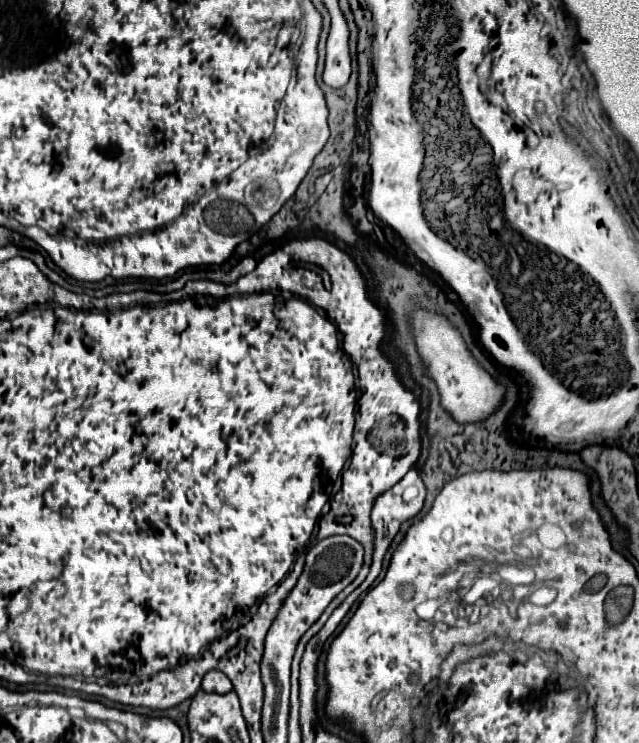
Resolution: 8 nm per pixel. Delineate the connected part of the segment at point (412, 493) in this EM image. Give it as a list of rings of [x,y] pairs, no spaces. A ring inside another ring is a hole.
[[[411,468],[407,474],[405,474],[405,478],[401,480],[401,482],[397,482],[389,492],[385,492],[385,494],[381,494],[381,498],[377,498],[377,504],[375,504],[375,508],[373,508],[373,514],[371,514],[371,522],[373,522],[373,530],[375,530],[375,534],[377,534],[377,540],[375,540],[375,554],[373,554],[373,564],[371,564],[371,572],[369,572],[369,576],[363,580],[363,584],[357,588],[357,590],[353,590],[347,598],[345,598],[345,602],[333,612],[333,620],[331,620],[331,632],[335,632],[337,630],[337,626],[341,624],[341,620],[345,618],[345,614],[349,612],[349,608],[351,608],[351,604],[375,582],[375,578],[379,576],[379,572],[381,572],[381,566],[383,566],[383,556],[385,556],[385,552],[389,550],[389,546],[391,546],[391,542],[393,542],[393,538],[395,538],[395,534],[399,532],[399,528],[401,528],[401,524],[403,522],[407,522],[407,520],[411,520],[413,516],[417,516],[419,512],[421,512],[421,508],[423,508],[423,502],[425,502],[425,484],[423,484],[423,480],[419,478],[419,474],[417,474],[417,470],[415,468]]]

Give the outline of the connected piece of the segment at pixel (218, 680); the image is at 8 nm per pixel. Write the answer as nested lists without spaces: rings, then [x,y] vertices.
[[[213,670],[209,672],[205,678],[203,678],[203,686],[201,686],[205,692],[217,692],[217,694],[227,694],[233,690],[231,686],[231,680],[219,672],[219,670]]]

